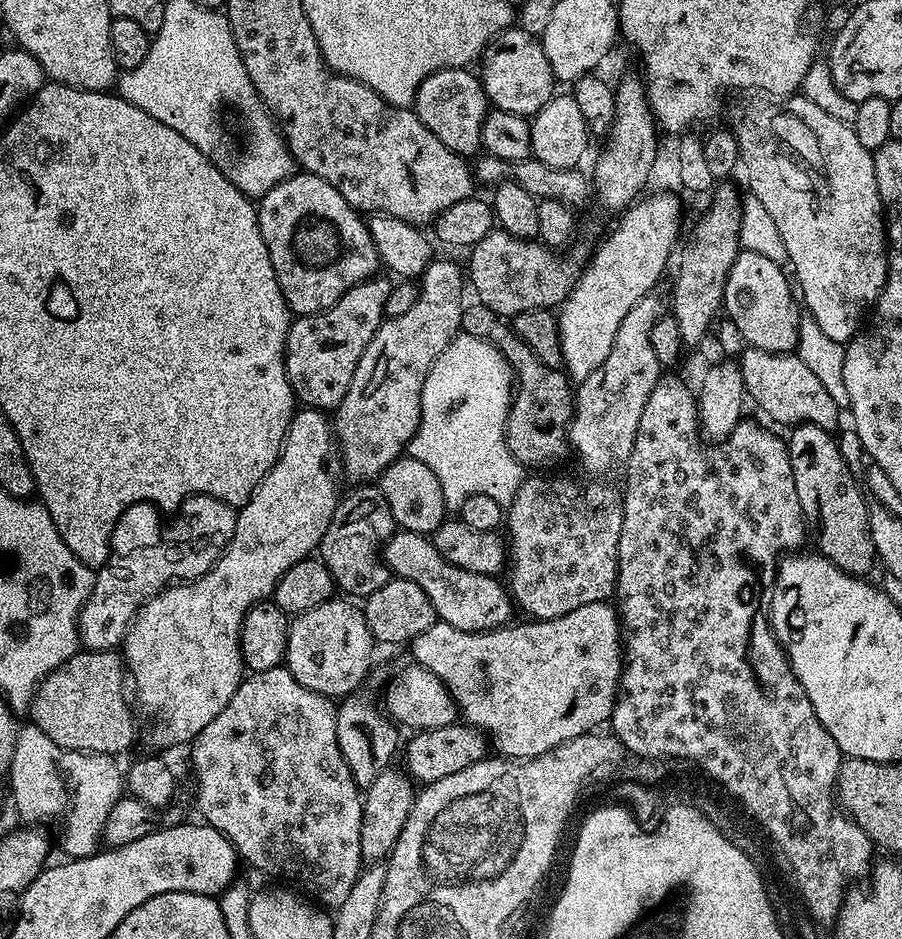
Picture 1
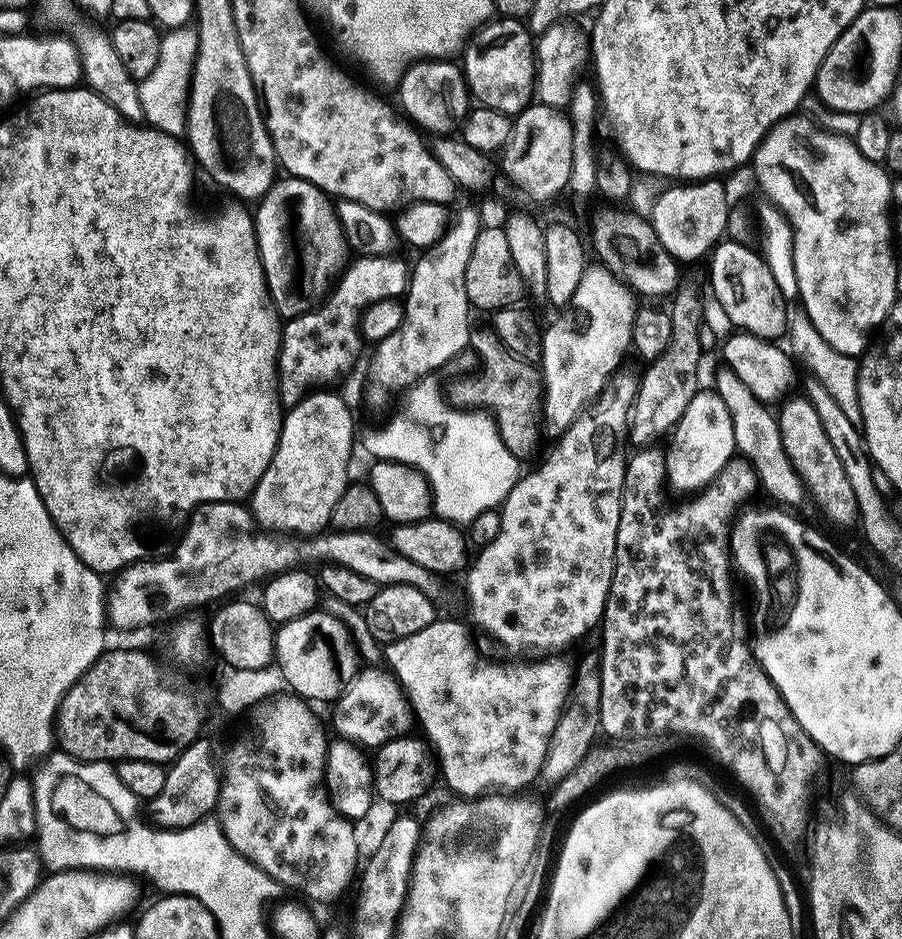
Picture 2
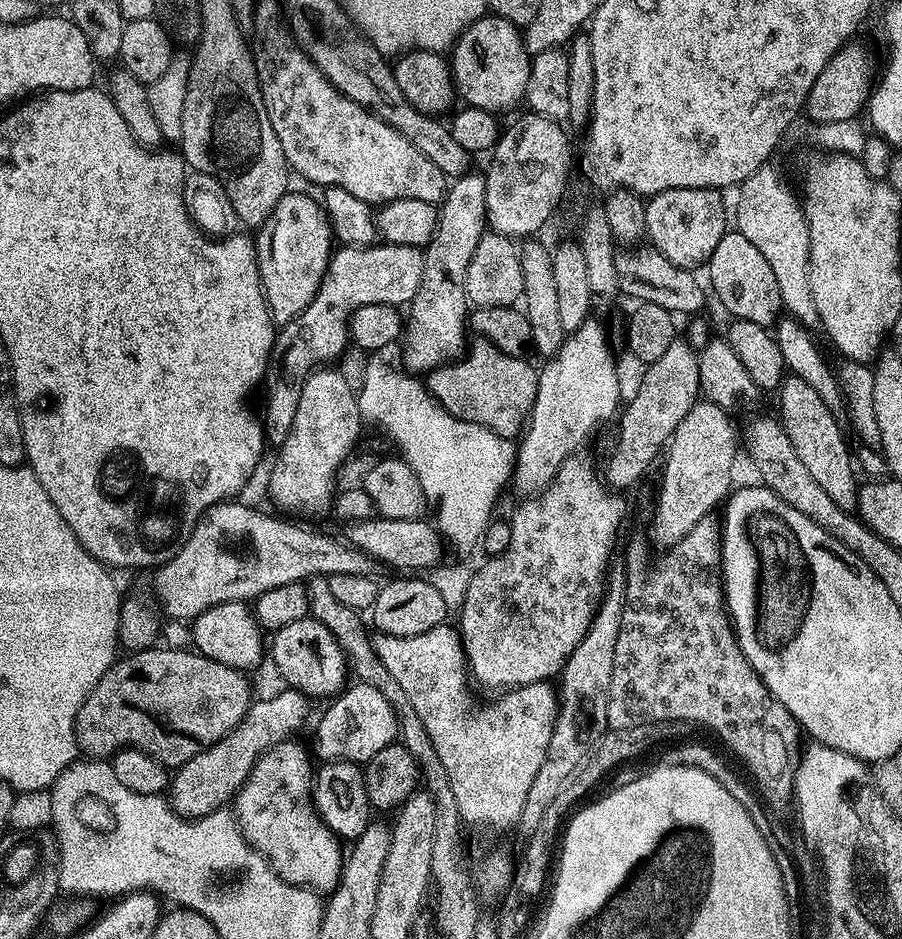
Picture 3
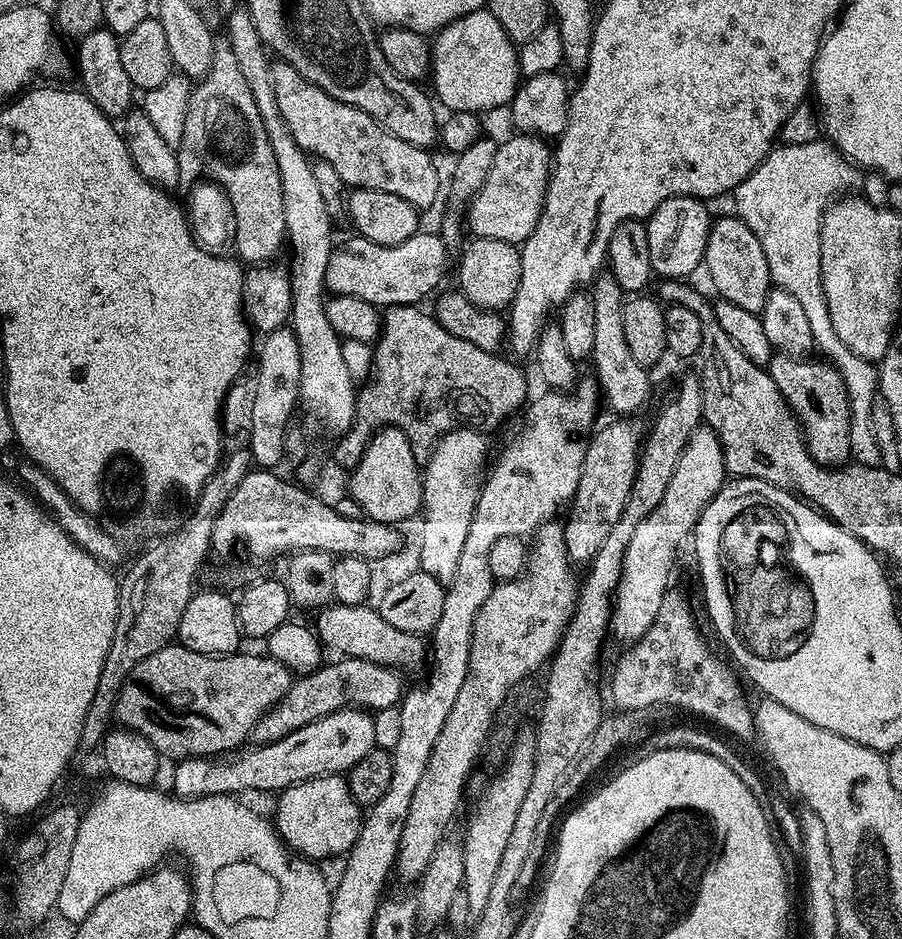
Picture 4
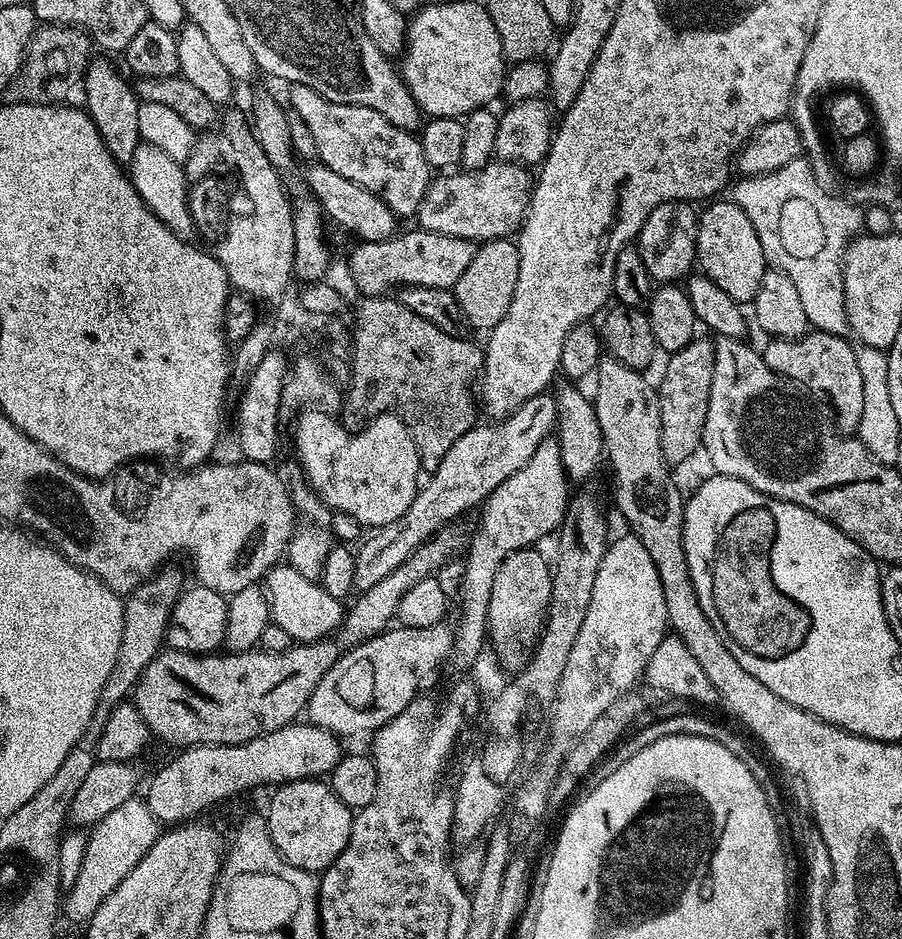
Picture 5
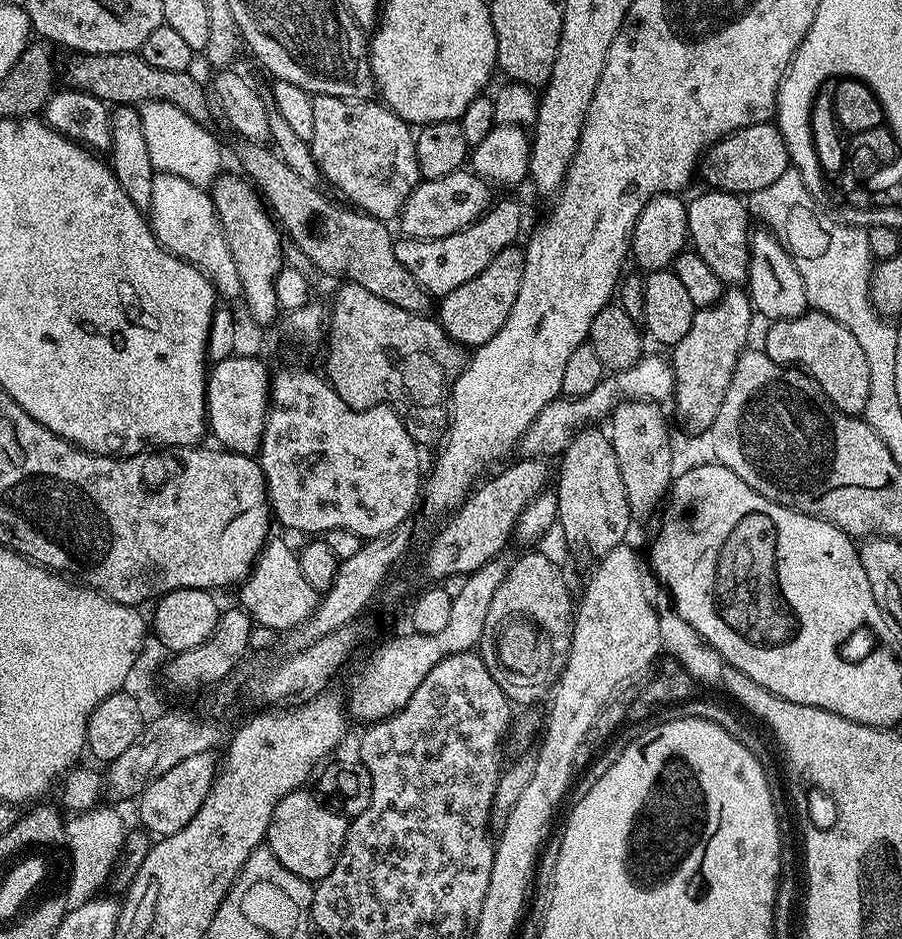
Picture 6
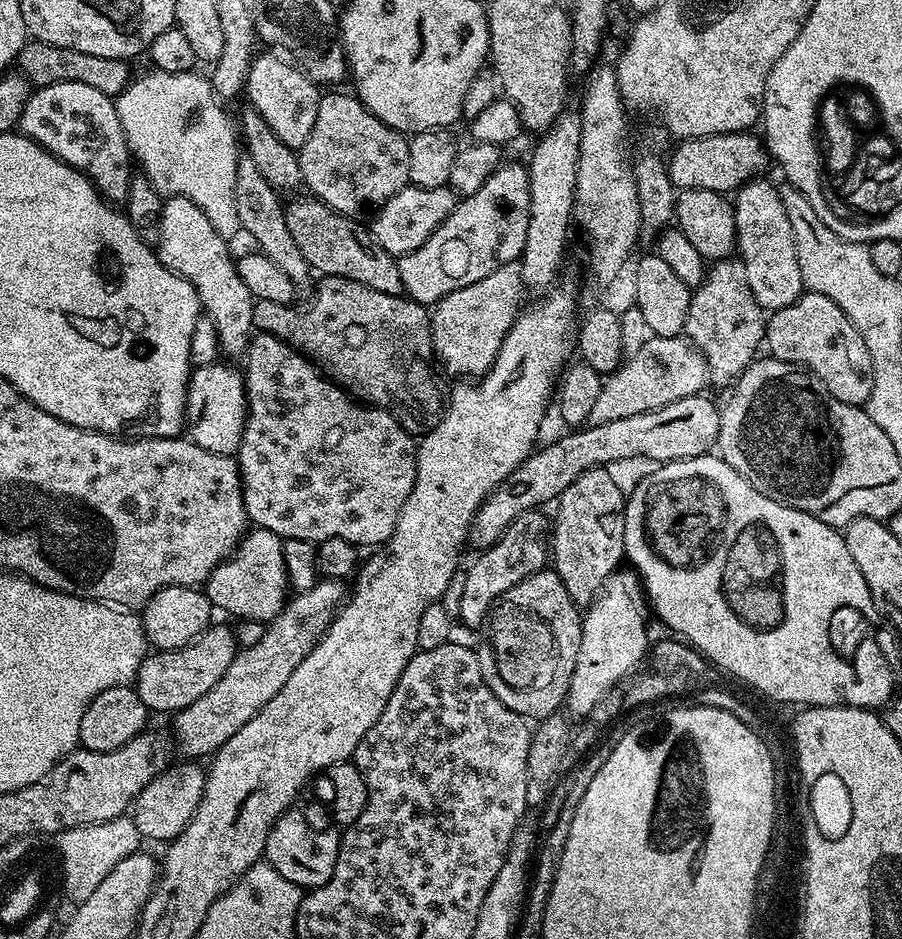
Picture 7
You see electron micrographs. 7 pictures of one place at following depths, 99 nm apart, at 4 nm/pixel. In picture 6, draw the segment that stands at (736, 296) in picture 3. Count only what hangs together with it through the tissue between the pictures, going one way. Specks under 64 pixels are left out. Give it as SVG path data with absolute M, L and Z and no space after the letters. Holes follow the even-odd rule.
M703 190L691 201L687 201L688 240L694 251L718 274L725 286L740 286L748 279L748 237L750 227L750 209L735 192Z

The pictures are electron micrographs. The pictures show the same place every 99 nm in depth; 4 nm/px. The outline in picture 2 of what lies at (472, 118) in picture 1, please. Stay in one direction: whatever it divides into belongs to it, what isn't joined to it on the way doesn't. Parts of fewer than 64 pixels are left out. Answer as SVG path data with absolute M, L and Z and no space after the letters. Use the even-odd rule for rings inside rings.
M436 58L431 62L417 62L404 73L401 78L398 91L400 91L400 104L403 115L417 129L425 133L437 132L440 138L447 137L457 131L458 125L470 111L470 93L468 81L464 79L464 73L444 58Z

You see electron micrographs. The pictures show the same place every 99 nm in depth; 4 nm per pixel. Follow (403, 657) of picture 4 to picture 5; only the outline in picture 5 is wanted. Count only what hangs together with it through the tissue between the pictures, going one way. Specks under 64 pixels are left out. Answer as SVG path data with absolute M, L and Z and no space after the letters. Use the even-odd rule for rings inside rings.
M286 562L269 570L266 577L266 595L271 623L282 626L294 642L312 644L331 637L339 629L346 615L345 605L338 598L330 598L326 590L314 580L302 578Z

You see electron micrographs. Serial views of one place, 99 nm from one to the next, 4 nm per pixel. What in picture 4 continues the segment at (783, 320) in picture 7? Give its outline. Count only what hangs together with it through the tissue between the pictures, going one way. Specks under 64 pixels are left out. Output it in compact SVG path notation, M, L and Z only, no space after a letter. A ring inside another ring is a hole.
M776 354L768 361L766 367L770 378L774 378L774 386L778 386L782 398L786 398L786 402L792 407L792 413L796 416L804 433L804 443L808 445L808 453L818 463L825 466L843 466L849 463L852 454L850 450L850 416L852 411L848 405L846 386L842 382L840 371L837 368L832 367L823 359L812 359Z

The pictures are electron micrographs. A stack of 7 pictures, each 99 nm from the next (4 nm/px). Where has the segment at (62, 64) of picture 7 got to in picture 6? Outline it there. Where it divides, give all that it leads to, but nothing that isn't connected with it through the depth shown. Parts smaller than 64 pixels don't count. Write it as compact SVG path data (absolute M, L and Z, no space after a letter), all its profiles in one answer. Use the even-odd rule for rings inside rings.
M77 52L69 57L64 64L64 72L62 68L63 83L69 88L89 92L109 106L122 104L139 106L149 104L152 100L170 102L186 114L190 114L190 118L201 122L207 121L210 96L209 93L208 96L204 93L203 86L192 77L191 71L158 70L134 52L118 54Z

